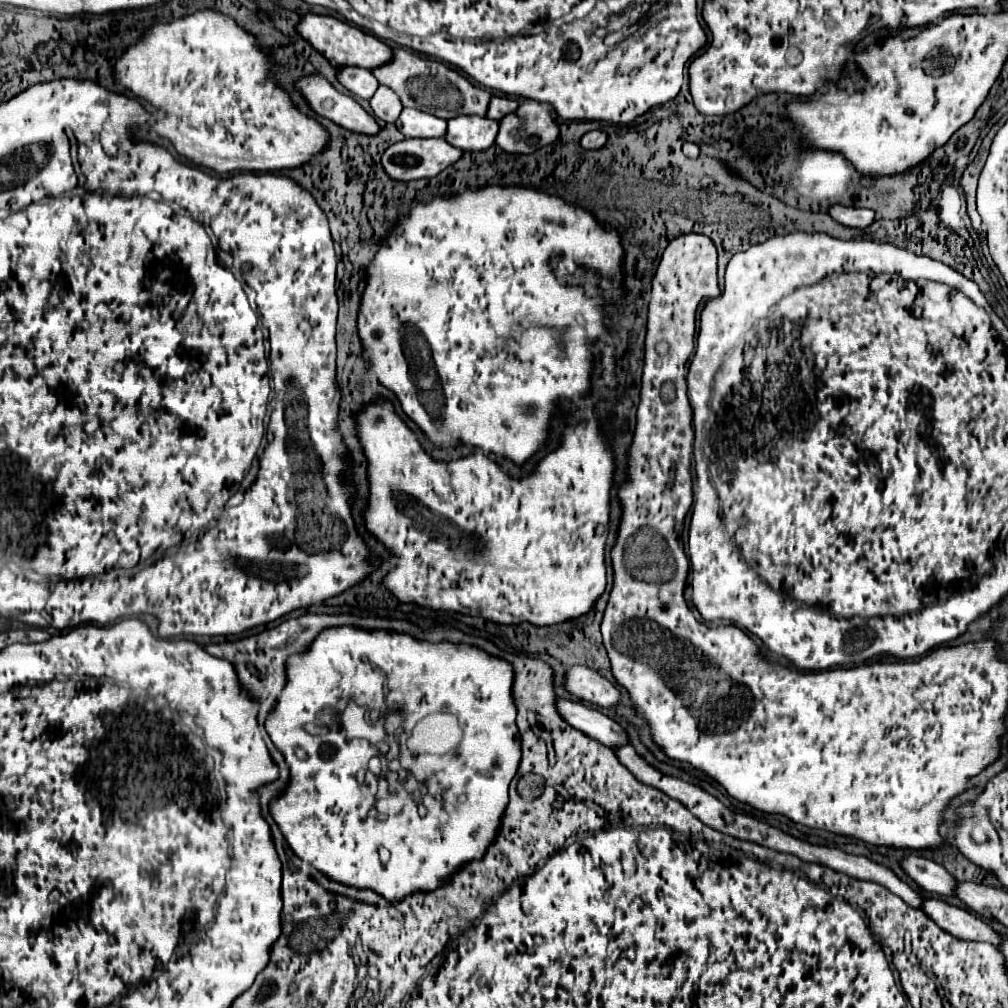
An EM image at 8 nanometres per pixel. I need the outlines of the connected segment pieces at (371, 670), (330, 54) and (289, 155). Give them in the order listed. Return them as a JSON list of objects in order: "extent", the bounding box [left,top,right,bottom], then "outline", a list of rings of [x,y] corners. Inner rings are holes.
[{"extent":[265,626,521,902],"outline":[[[331,626],[317,634],[309,650],[293,654],[293,658],[285,662],[285,674],[287,684],[265,720],[265,730],[291,768],[287,788],[281,792],[281,796],[269,802],[269,814],[277,822],[289,848],[299,860],[311,864],[333,882],[361,890],[373,890],[387,902],[399,902],[409,894],[427,894],[445,886],[445,882],[449,882],[449,878],[461,866],[465,866],[465,862],[481,860],[485,856],[485,850],[491,846],[493,838],[497,838],[497,830],[501,828],[501,818],[505,814],[505,806],[509,804],[509,784],[515,778],[521,762],[521,738],[515,724],[517,706],[511,692],[513,666],[505,658],[491,656],[473,644],[453,644],[447,640],[435,644],[417,640],[405,632]],[[393,691],[427,694],[427,708],[423,710],[449,710],[449,714],[459,716],[465,738],[473,738],[473,742],[481,738],[481,746],[471,744],[461,748],[457,770],[449,774],[449,782],[441,782],[441,786],[437,786],[437,794],[425,798],[425,816],[421,816],[411,798],[403,794],[391,794],[379,804],[377,774],[367,768],[369,760],[377,756],[377,750],[369,740],[349,740],[341,726],[325,726],[317,718],[319,710],[325,706],[342,711],[349,698],[353,698],[357,704],[381,706],[383,694]],[[295,746],[305,750],[305,760],[295,756]],[[379,848],[387,848],[391,854],[385,864],[379,858]]]},{"extent":[295,14,393,70],"outline":[[[305,14],[301,16],[299,24],[295,26],[299,36],[307,40],[319,54],[323,54],[331,66],[343,68],[343,66],[361,66],[367,70],[373,70],[393,58],[393,52],[385,42],[375,38],[369,32],[363,32],[357,26],[351,26],[347,22],[341,22],[333,16],[321,16],[321,14]]]},{"extent":[115,10,329,172],"outline":[[[203,10],[171,24],[153,26],[143,40],[131,46],[117,60],[115,78],[135,96],[145,98],[157,108],[157,122],[153,130],[159,136],[169,138],[175,150],[185,154],[195,164],[213,168],[215,172],[265,172],[277,168],[297,168],[307,164],[313,154],[325,150],[329,132],[317,120],[301,114],[293,106],[287,92],[273,82],[269,68],[271,64],[267,62],[255,36],[239,28],[233,18],[213,10]]]}]

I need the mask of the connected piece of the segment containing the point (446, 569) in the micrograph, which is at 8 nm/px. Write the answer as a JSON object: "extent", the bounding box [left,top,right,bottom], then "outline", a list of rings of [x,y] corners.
{"extent":[355,400,615,626],"outline":[[[379,400],[377,404],[369,404],[369,406],[365,406],[365,408],[355,416],[355,422],[357,422],[357,432],[359,432],[361,446],[363,446],[363,450],[365,450],[367,460],[369,460],[369,470],[367,470],[367,472],[369,472],[371,498],[369,498],[369,508],[365,510],[365,512],[369,512],[369,514],[365,514],[367,530],[369,530],[371,534],[375,534],[381,542],[385,542],[385,546],[387,546],[389,550],[393,550],[393,554],[399,558],[397,564],[395,564],[395,568],[387,574],[387,578],[385,578],[385,586],[387,586],[387,590],[391,590],[401,602],[417,602],[417,604],[421,604],[421,606],[429,606],[429,608],[433,608],[433,610],[455,610],[455,612],[463,612],[463,614],[469,614],[469,616],[477,616],[477,614],[479,614],[479,616],[483,616],[483,618],[487,618],[487,620],[493,620],[493,622],[497,622],[497,624],[521,624],[521,622],[531,622],[531,624],[535,624],[535,626],[551,626],[551,624],[559,624],[559,622],[565,622],[565,620],[569,620],[569,618],[577,618],[577,616],[589,612],[591,606],[593,606],[593,602],[605,592],[605,586],[607,586],[605,542],[607,542],[607,528],[609,528],[609,490],[611,490],[611,482],[613,482],[615,462],[613,462],[613,452],[605,446],[605,436],[599,432],[599,426],[597,426],[595,420],[589,420],[587,424],[581,424],[581,426],[575,426],[575,428],[565,428],[565,430],[563,430],[563,442],[561,442],[561,446],[559,446],[557,450],[549,452],[549,454],[537,464],[535,472],[533,472],[531,476],[523,478],[523,480],[515,480],[515,478],[511,478],[507,472],[501,470],[499,464],[495,464],[491,458],[487,458],[487,456],[481,454],[481,452],[475,452],[475,454],[471,454],[471,456],[467,456],[467,458],[461,458],[461,460],[455,460],[455,462],[449,462],[449,464],[431,460],[431,458],[425,454],[425,450],[421,448],[421,444],[417,442],[417,436],[415,436],[415,442],[411,442],[411,430],[399,430],[399,432],[397,432],[397,422],[403,422],[403,420],[393,412],[393,406],[391,406],[389,402],[385,402],[385,400]]]}

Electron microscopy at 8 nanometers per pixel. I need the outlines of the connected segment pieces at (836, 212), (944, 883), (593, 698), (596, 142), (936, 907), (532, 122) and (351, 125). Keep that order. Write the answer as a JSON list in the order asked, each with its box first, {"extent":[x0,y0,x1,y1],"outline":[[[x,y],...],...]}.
[{"extent":[829,206,875,230],"outline":[[[831,206],[829,210],[831,218],[841,222],[843,226],[849,226],[849,228],[857,228],[857,230],[865,230],[873,224],[875,220],[875,212],[873,210],[867,210],[867,208],[847,208],[847,206]]]},{"extent":[899,854,957,896],"outline":[[[911,854],[911,856],[903,858],[899,864],[905,870],[905,874],[927,892],[951,896],[953,888],[957,886],[957,880],[941,864],[935,864],[927,858]]]},{"extent":[567,666,621,708],"outline":[[[573,666],[567,670],[567,690],[573,696],[603,708],[615,708],[621,700],[617,686],[585,666]]]},{"extent":[581,130,607,150],"outline":[[[593,130],[593,132],[583,134],[583,138],[581,138],[581,146],[583,146],[585,150],[597,150],[597,148],[601,148],[601,146],[605,144],[605,140],[607,140],[607,134],[605,134],[605,132],[601,132],[601,130]]]},{"extent":[921,898,999,942],"outline":[[[923,898],[921,910],[943,930],[957,938],[965,940],[981,940],[981,942],[999,942],[999,934],[985,924],[981,918],[973,916],[965,908],[951,906],[939,898]]]},{"extent":[495,100,559,154],"outline":[[[525,100],[513,114],[499,122],[495,144],[509,154],[531,154],[559,138],[559,128],[549,114],[549,104]]]},{"extent":[295,74,379,134],"outline":[[[309,74],[295,82],[295,90],[319,116],[361,134],[377,134],[379,126],[351,96],[337,92],[321,74]]]}]

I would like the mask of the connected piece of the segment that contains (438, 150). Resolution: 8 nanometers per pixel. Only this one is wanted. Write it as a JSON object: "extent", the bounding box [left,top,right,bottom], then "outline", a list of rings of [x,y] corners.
{"extent":[381,138,461,182],"outline":[[[405,138],[381,154],[383,170],[393,180],[409,182],[437,176],[461,158],[461,150],[449,146],[445,138]]]}

